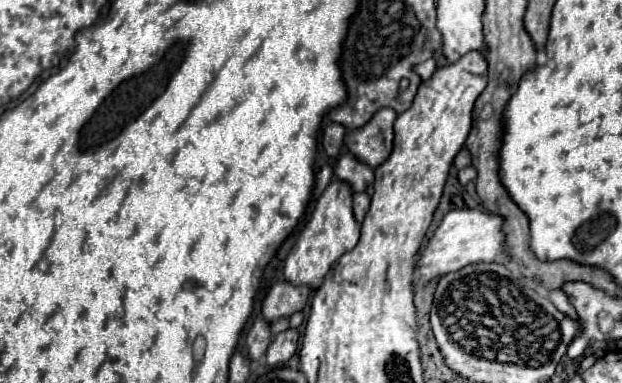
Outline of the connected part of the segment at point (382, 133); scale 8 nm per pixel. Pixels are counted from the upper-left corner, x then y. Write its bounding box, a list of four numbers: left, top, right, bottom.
[345,109,397,167]

